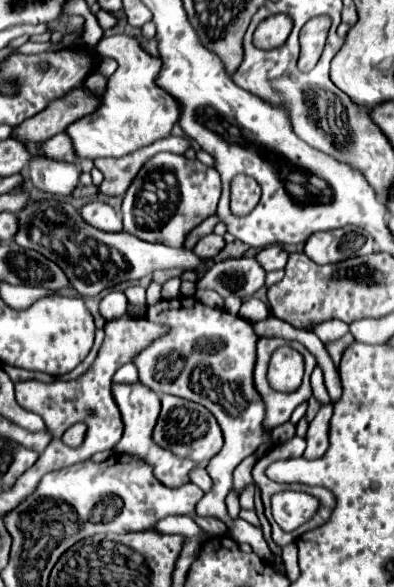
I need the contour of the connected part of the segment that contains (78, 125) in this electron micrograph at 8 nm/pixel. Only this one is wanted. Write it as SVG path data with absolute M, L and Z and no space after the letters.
M125 34L101 38L95 50L101 52L101 56L115 58L119 68L115 70L115 74L109 76L107 92L101 96L99 108L69 124L65 130L73 142L77 158L117 158L169 136L173 124L179 118L179 104L155 84L155 78L161 70L161 60L151 58L147 52L141 50L135 38L129 38Z

